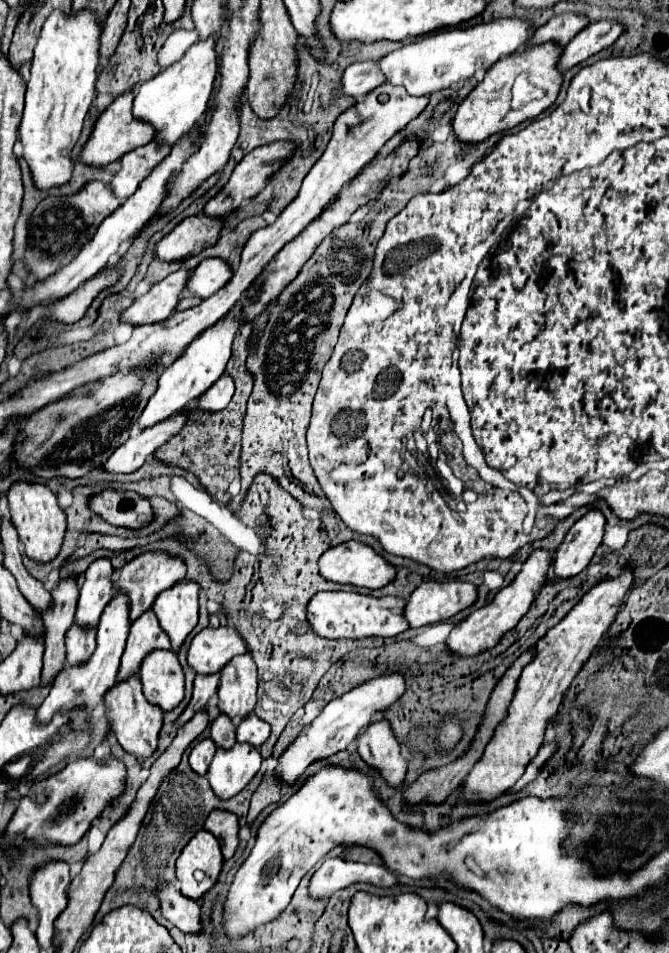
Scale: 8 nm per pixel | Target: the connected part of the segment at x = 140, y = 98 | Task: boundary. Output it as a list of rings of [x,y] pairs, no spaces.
[[[212,36],[206,40],[198,40],[178,62],[140,86],[134,98],[134,116],[138,120],[150,122],[156,128],[156,140],[176,144],[202,120],[206,102],[212,96],[214,80],[218,76],[218,54],[214,46],[216,42]]]

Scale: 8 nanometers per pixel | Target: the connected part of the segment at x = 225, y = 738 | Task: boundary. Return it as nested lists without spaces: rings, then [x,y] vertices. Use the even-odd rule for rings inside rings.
[[[218,716],[212,726],[210,726],[210,738],[214,740],[214,744],[218,748],[232,748],[236,744],[236,728],[230,720],[226,720],[226,716]]]

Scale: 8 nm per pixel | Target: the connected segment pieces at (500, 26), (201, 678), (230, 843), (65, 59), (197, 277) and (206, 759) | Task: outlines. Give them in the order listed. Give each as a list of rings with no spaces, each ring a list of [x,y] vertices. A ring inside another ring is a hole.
[[[510,16],[488,24],[476,24],[470,28],[450,28],[432,36],[424,36],[422,40],[402,46],[400,50],[384,56],[378,64],[390,84],[404,86],[406,92],[410,92],[412,96],[430,96],[432,92],[450,88],[474,76],[476,68],[488,70],[502,56],[510,56],[512,52],[524,48],[532,34],[534,26],[530,18]]]
[[[198,674],[196,680],[194,680],[194,694],[192,694],[192,700],[188,704],[188,708],[184,710],[184,714],[180,716],[178,724],[186,724],[202,706],[206,706],[206,702],[210,700],[210,696],[218,690],[218,684],[220,684],[220,674]]]
[[[214,810],[208,818],[204,828],[216,836],[216,840],[222,846],[222,856],[224,860],[230,860],[238,848],[238,818],[232,812],[224,810]]]
[[[52,12],[36,42],[18,140],[24,148],[22,156],[28,162],[34,186],[42,192],[64,186],[72,178],[74,162],[70,152],[80,138],[82,122],[94,96],[100,66],[100,34],[102,28],[94,24],[90,12],[78,12],[78,16]]]
[[[206,258],[198,264],[198,268],[194,268],[186,290],[198,294],[200,298],[208,298],[222,286],[226,286],[230,278],[232,278],[232,266],[226,260]]]
[[[210,738],[198,742],[198,744],[192,748],[192,752],[190,752],[190,768],[192,768],[196,774],[204,776],[204,774],[208,772],[208,766],[210,766],[212,758],[214,758],[214,752],[216,752],[216,748],[214,748],[214,744],[212,744]]]

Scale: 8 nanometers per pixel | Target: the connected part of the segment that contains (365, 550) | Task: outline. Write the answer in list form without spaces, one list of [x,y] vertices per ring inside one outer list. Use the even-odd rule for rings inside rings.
[[[350,540],[320,556],[320,574],[332,582],[376,590],[396,578],[396,568],[370,546]]]

